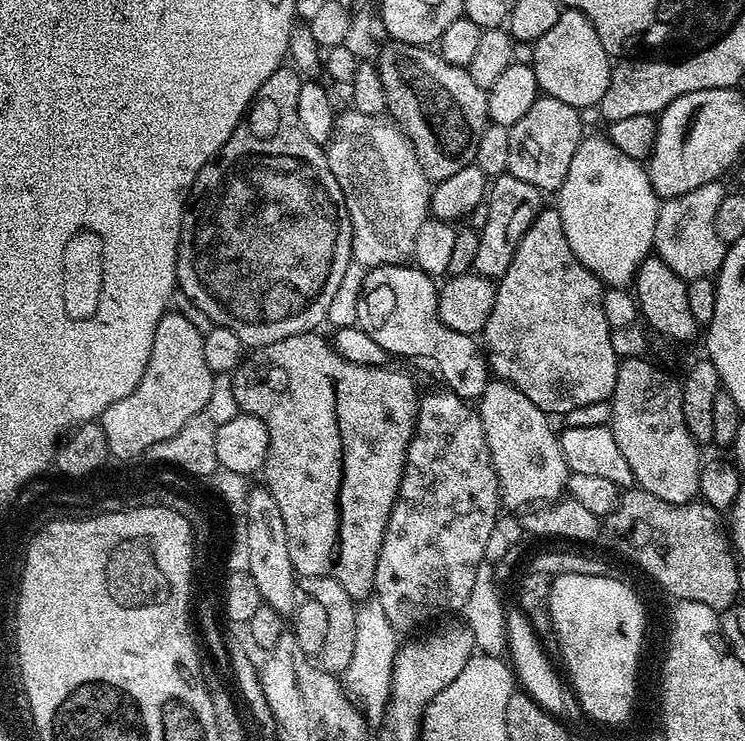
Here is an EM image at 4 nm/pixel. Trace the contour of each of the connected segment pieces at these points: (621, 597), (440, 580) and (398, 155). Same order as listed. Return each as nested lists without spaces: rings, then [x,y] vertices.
[[[562,574],[561,576],[553,576],[552,577],[552,585],[550,586],[550,618],[552,619],[552,632],[554,633],[554,637],[556,636],[556,640],[560,643],[560,656],[564,659],[564,666],[562,665],[563,671],[566,673],[567,683],[570,685],[571,691],[574,693],[576,691],[576,696],[580,699],[580,704],[584,707],[584,712],[589,716],[592,720],[601,720],[604,724],[620,724],[624,719],[627,718],[628,715],[632,712],[632,703],[636,700],[636,671],[640,668],[640,647],[644,644],[644,604],[642,601],[636,597],[636,592],[631,588],[628,584],[623,584],[620,581],[620,578],[616,576],[591,576],[590,574]]]
[[[425,391],[421,395],[420,409],[416,412],[416,429],[406,454],[406,466],[402,474],[398,498],[390,514],[390,522],[386,522],[386,534],[382,538],[382,550],[378,554],[378,566],[374,574],[374,599],[382,606],[382,614],[386,614],[390,626],[400,634],[408,634],[404,632],[426,623],[427,620],[436,620],[447,612],[459,613],[466,606],[466,598],[470,598],[470,590],[474,586],[474,574],[478,574],[478,566],[485,563],[486,542],[489,541],[490,532],[498,526],[496,515],[502,512],[498,474],[490,458],[490,446],[486,446],[486,430],[482,430],[480,413],[469,401],[457,396],[455,392],[443,391],[428,393]]]
[[[344,110],[337,115],[336,129],[326,145],[330,170],[338,178],[338,186],[346,198],[346,210],[352,223],[352,258],[364,269],[387,264],[408,264],[412,260],[414,238],[430,218],[433,185],[418,166],[414,146],[395,123],[379,116]]]

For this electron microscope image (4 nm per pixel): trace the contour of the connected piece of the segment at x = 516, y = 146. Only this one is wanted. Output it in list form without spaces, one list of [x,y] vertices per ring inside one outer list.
[[[543,94],[537,96],[534,106],[530,106],[524,117],[518,118],[518,122],[514,122],[514,126],[508,130],[510,166],[507,175],[522,178],[522,182],[530,182],[530,186],[540,189],[544,194],[552,194],[560,189],[569,173],[574,152],[586,135],[580,116],[581,109],[566,106],[566,102],[558,102],[558,98]]]

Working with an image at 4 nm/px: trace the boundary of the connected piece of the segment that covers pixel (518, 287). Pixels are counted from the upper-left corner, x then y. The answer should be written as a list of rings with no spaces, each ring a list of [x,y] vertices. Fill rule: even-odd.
[[[548,206],[541,207],[539,214],[534,218],[534,222],[530,226],[530,230],[526,230],[522,242],[518,242],[518,250],[514,250],[514,258],[510,262],[510,270],[506,270],[506,274],[500,277],[496,284],[494,306],[490,310],[490,318],[486,318],[486,326],[482,333],[482,344],[486,349],[489,369],[499,379],[506,380],[518,390],[522,390],[522,394],[526,394],[526,398],[530,398],[530,402],[534,402],[534,406],[538,406],[542,411],[549,414],[555,414],[555,412],[563,414],[574,410],[578,406],[590,406],[590,402],[611,401],[614,382],[618,378],[620,360],[614,352],[614,346],[611,345],[612,328],[606,322],[606,310],[602,310],[604,289],[605,285],[601,283],[599,277],[588,270],[574,256],[569,242],[564,237],[562,218],[557,209],[552,206],[550,208]]]

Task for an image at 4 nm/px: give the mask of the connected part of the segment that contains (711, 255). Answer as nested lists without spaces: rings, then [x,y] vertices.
[[[715,180],[661,203],[652,246],[655,255],[686,282],[703,276],[715,277],[724,261],[726,246],[714,230],[714,210],[718,210],[726,195],[722,185],[720,180]]]

